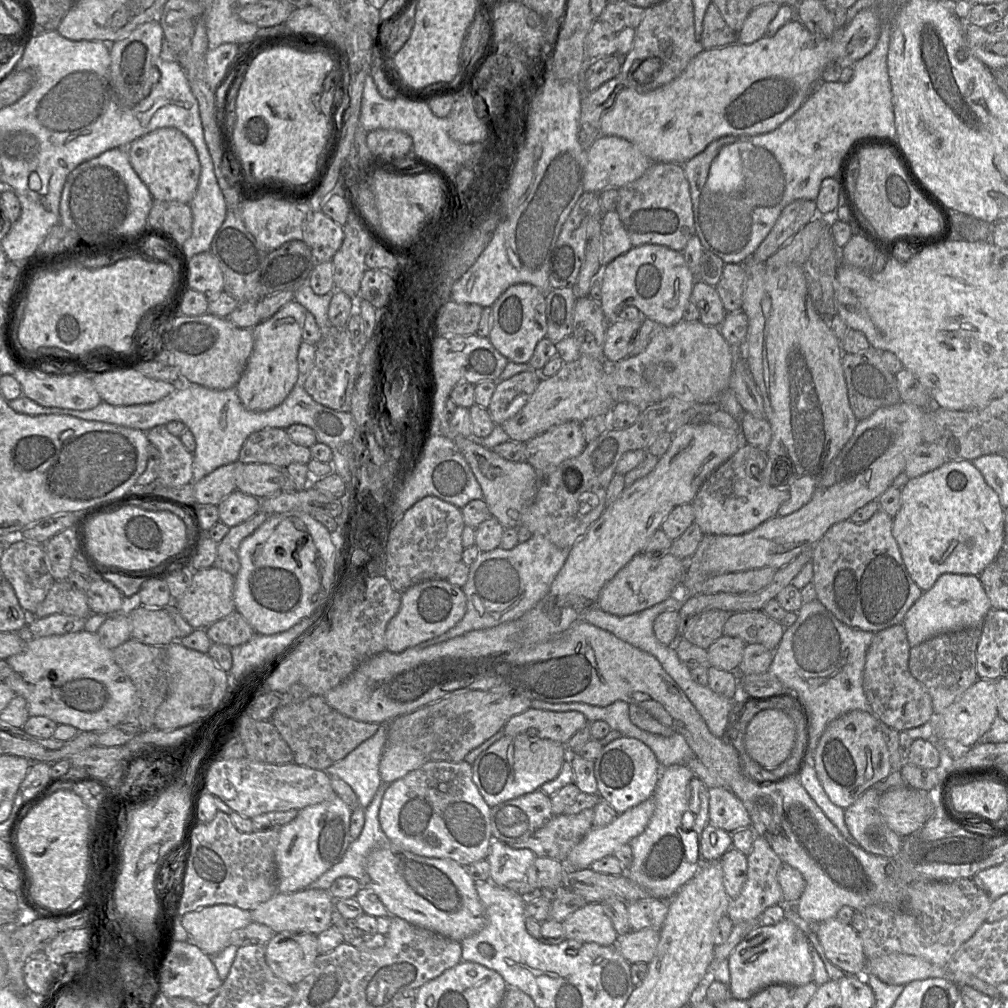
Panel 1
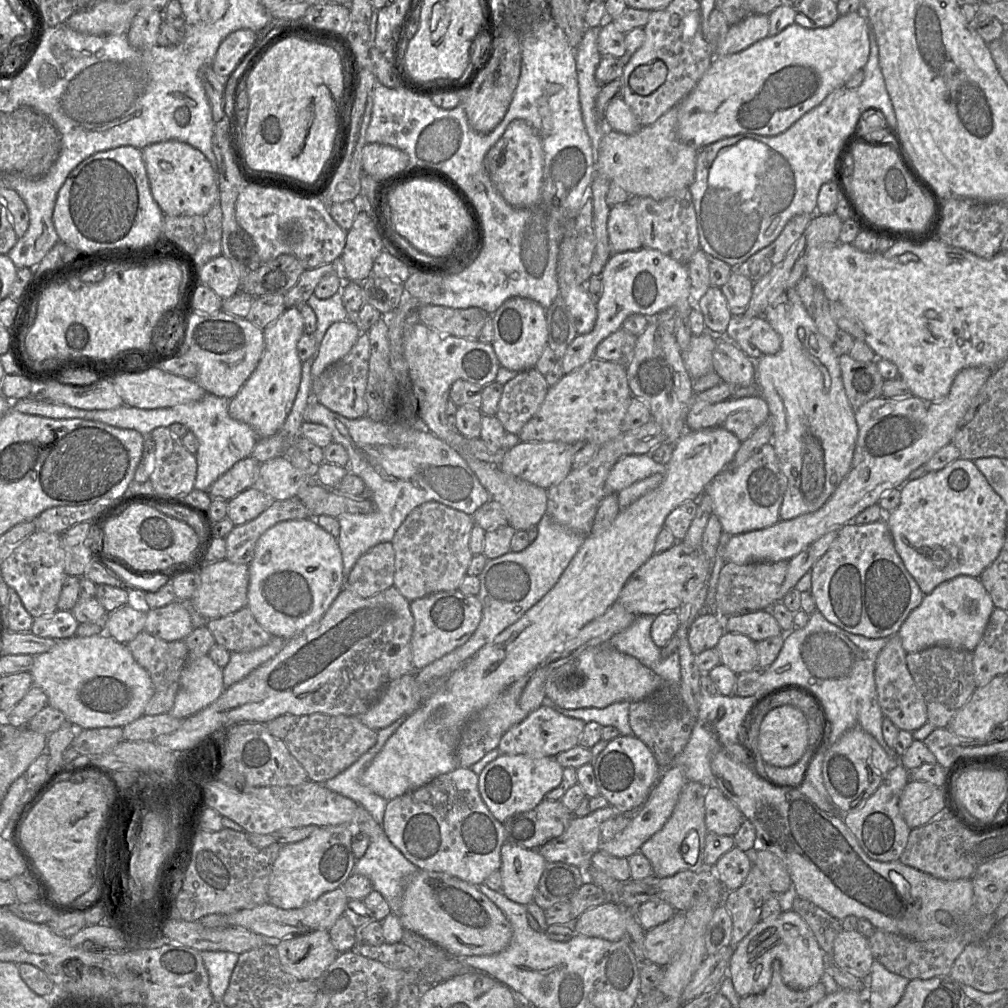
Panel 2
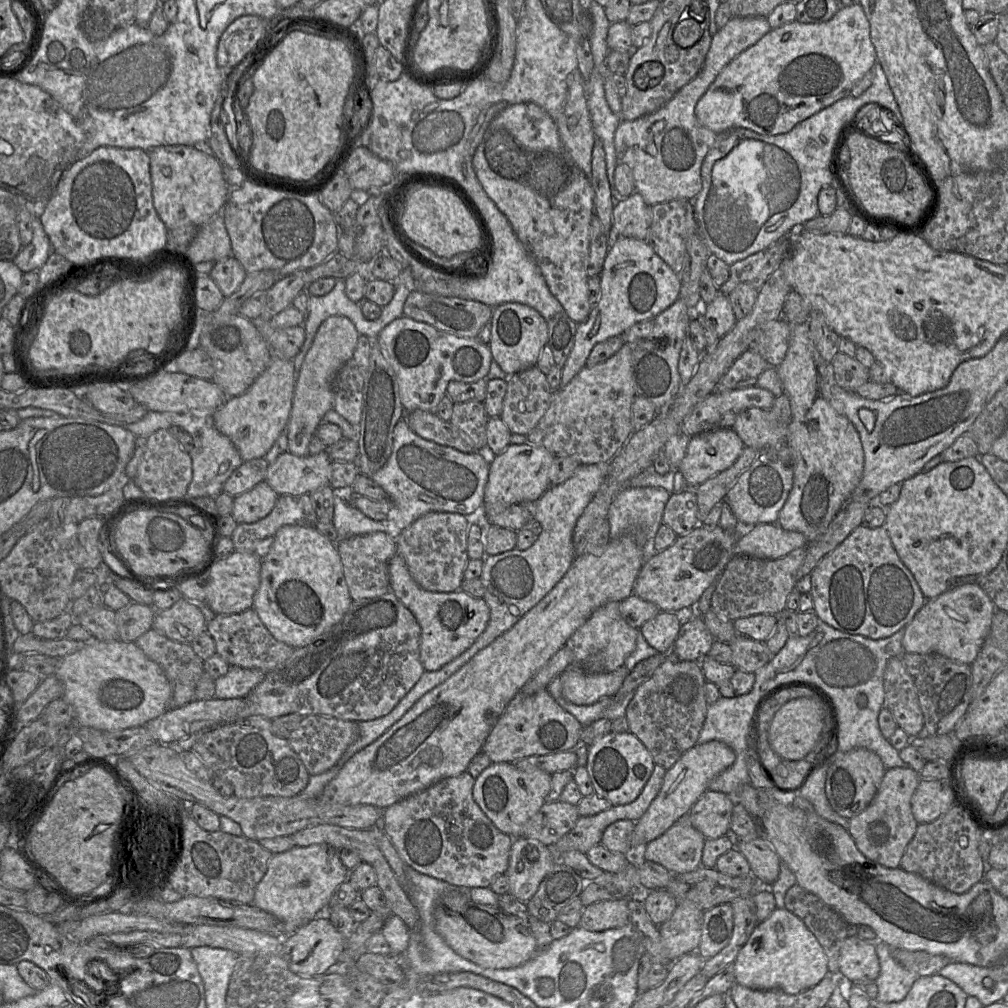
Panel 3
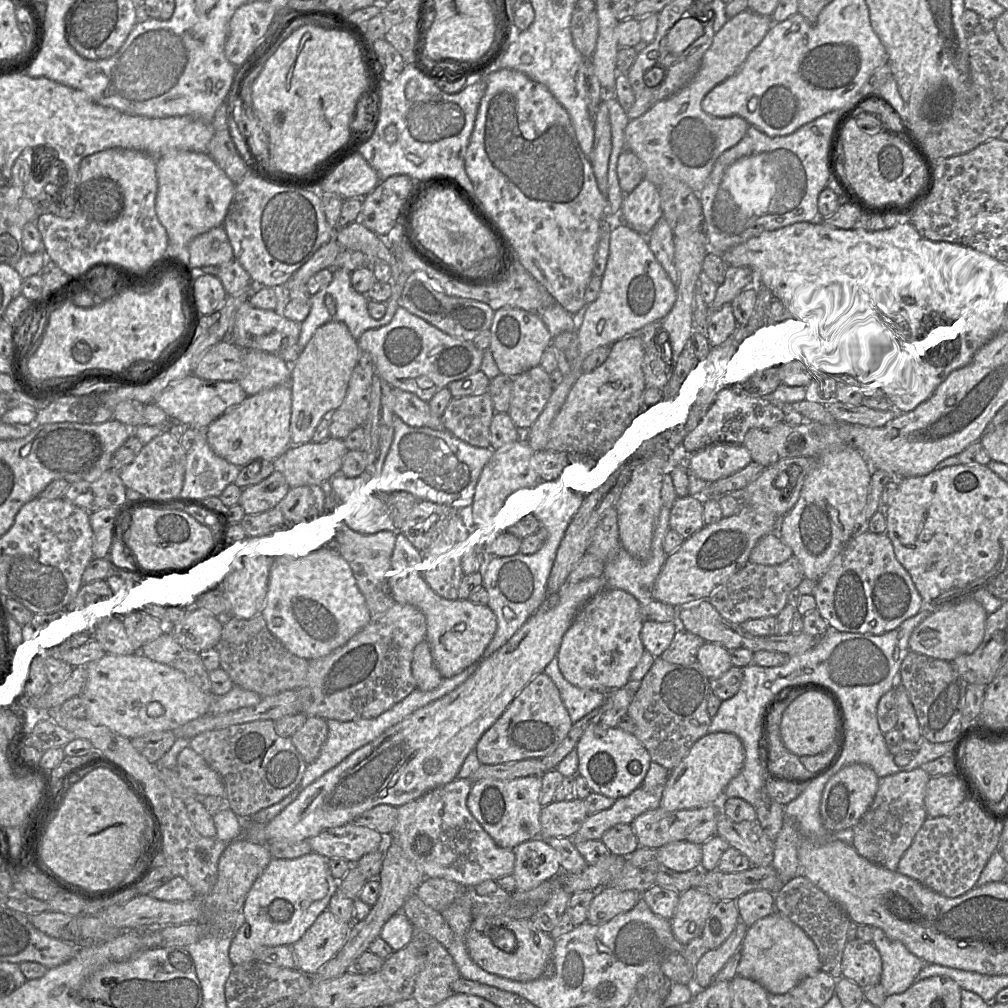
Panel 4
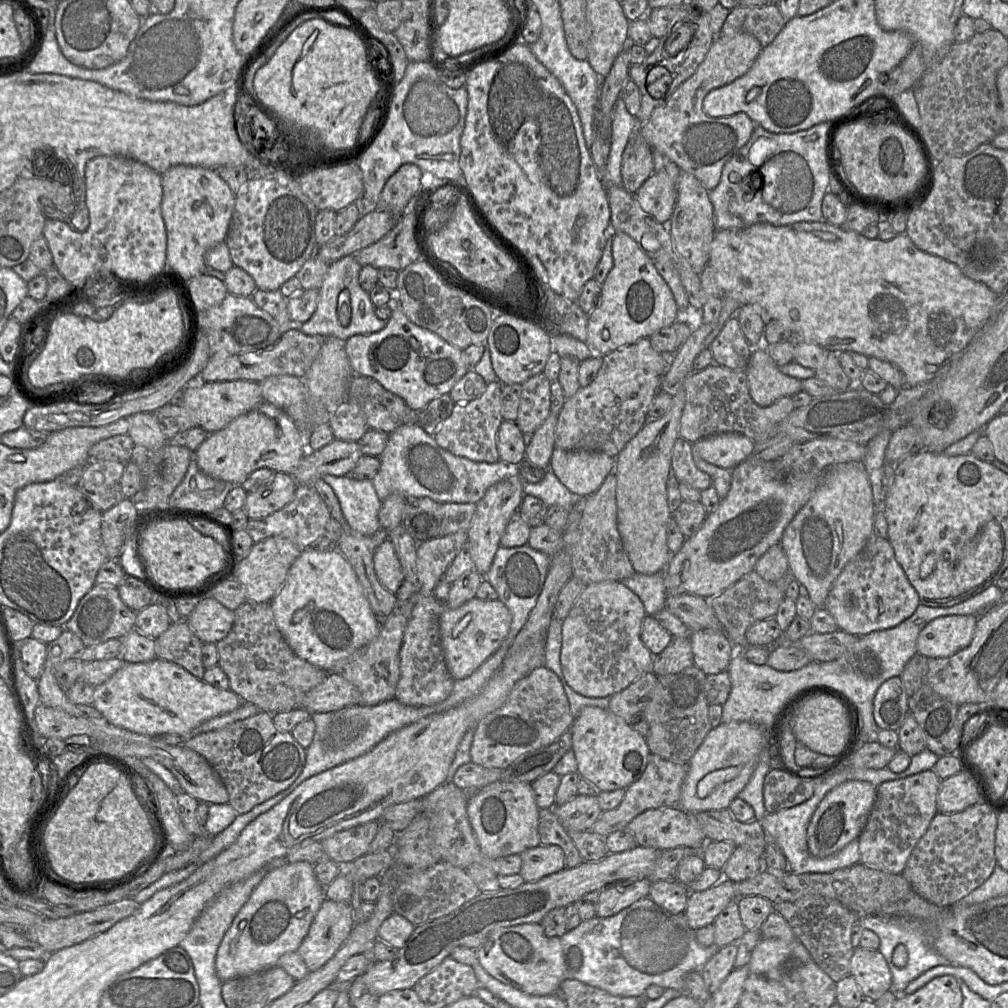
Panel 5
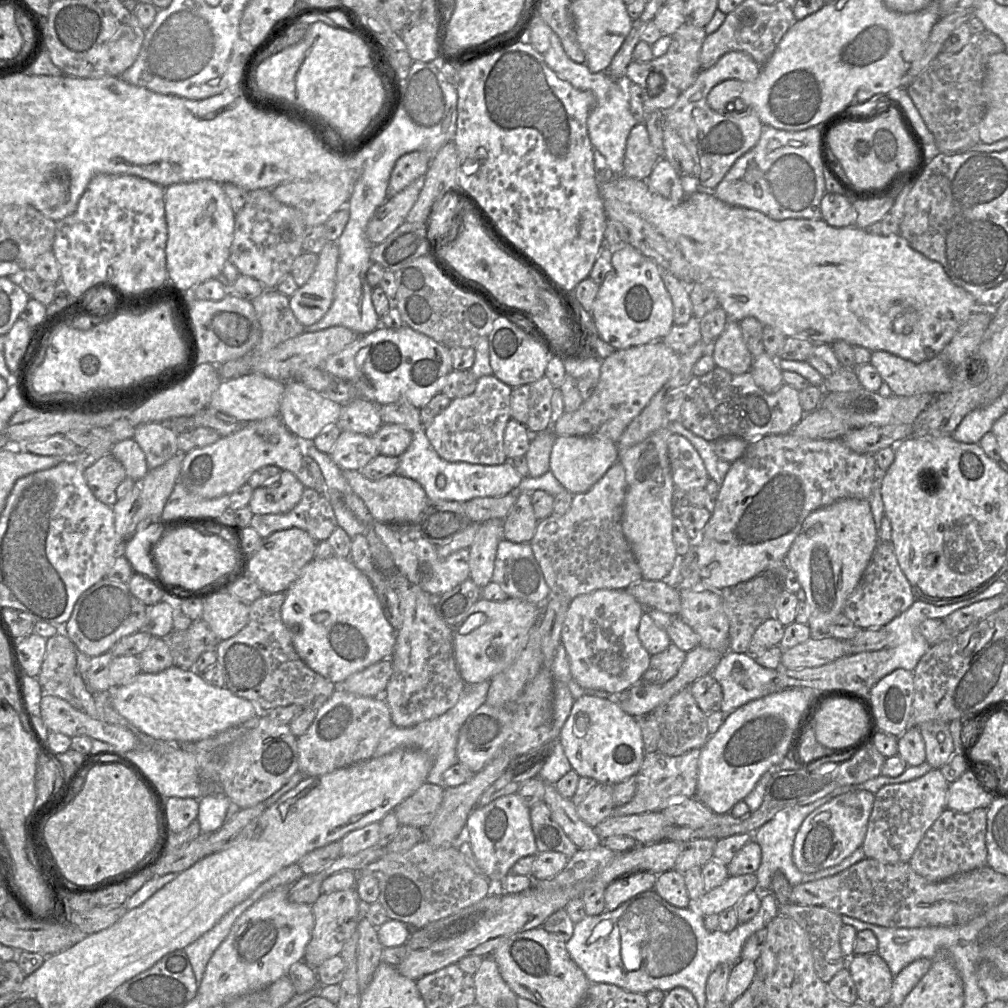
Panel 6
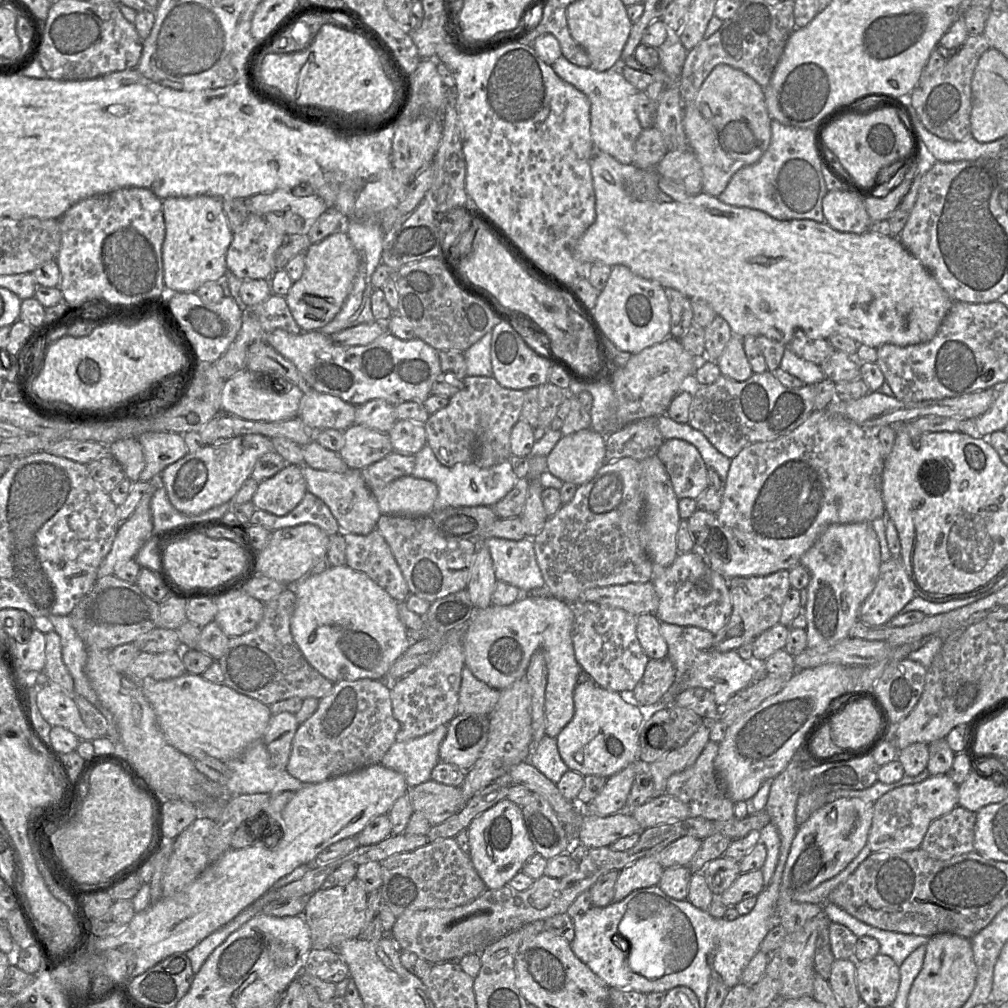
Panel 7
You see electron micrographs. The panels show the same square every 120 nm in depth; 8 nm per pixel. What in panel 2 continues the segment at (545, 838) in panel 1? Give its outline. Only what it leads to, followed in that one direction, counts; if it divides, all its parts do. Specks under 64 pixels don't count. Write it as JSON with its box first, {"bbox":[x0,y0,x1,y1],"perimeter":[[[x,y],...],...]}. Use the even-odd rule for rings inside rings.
{"bbox":[536,806,626,868],"perimeter":[[[613,806],[598,809],[584,817],[573,816],[566,830],[536,849],[548,863],[563,862],[587,868],[601,845],[603,822],[616,815],[626,815]]]}

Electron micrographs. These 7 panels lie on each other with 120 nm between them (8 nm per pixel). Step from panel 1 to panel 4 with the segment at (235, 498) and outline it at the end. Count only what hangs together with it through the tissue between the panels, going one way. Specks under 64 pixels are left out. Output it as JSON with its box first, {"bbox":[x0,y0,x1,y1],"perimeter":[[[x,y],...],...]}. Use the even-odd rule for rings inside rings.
{"bbox":[240,471,290,515],"perimeter":[[[280,471],[273,474],[264,482],[248,490],[243,490],[240,506],[246,515],[259,515],[273,510],[287,495],[290,487]]]}

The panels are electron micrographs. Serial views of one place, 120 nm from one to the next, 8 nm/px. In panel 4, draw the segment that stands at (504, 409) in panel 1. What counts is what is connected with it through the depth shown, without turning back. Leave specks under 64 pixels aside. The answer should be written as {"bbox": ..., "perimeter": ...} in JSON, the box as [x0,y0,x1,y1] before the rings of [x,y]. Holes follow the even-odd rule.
{"bbox":[508,366,551,432],"perimeter":[[[537,366],[513,380],[508,415],[517,432],[530,430],[551,398],[550,376]]]}

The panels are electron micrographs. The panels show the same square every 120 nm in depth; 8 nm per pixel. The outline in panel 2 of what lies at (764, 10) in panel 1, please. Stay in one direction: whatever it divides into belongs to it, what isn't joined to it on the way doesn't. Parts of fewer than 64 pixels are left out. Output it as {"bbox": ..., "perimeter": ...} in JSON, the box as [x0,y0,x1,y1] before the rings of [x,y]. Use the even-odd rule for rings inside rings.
{"bbox":[715,15,769,56],"perimeter":[[[751,15],[731,25],[723,41],[716,47],[715,56],[738,53],[769,36],[769,16]]]}

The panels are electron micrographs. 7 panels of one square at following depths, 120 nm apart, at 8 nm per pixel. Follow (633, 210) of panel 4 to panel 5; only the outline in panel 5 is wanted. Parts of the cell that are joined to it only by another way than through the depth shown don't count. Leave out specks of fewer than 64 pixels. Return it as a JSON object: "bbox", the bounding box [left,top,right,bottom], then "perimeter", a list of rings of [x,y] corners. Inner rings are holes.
{"bbox":[633,172,676,224],"perimeter":[[[653,172],[633,194],[641,209],[660,224],[667,224],[676,203],[676,189],[664,173]]]}

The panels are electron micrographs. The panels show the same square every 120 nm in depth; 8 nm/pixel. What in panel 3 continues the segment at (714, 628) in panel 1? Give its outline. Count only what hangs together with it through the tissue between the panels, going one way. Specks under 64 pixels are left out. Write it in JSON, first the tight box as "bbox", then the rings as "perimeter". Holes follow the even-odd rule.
{"bbox":[670,614,714,662],"perimeter":[[[696,614],[684,620],[670,653],[680,661],[700,662],[714,642],[702,617]]]}

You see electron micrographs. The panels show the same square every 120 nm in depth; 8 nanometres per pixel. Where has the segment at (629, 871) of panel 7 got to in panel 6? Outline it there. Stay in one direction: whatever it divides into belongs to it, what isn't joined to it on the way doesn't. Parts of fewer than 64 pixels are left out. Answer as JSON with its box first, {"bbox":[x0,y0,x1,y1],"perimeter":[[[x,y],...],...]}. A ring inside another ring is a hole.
{"bbox":[604,871,657,911],"perimeter":[[[639,871],[609,884],[604,891],[605,911],[613,911],[636,895],[654,889],[657,875],[649,871]]]}

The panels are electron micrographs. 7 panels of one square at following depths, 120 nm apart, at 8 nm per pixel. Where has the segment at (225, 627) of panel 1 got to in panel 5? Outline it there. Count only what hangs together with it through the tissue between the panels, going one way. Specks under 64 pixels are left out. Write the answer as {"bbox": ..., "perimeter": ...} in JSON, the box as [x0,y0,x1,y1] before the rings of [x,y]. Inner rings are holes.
{"bbox":[216,601,329,713],"perimeter":[[[246,601],[235,609],[232,629],[216,645],[218,665],[229,679],[229,689],[242,701],[252,703],[266,713],[302,708],[302,698],[329,674],[292,651],[276,625],[270,602]]]}

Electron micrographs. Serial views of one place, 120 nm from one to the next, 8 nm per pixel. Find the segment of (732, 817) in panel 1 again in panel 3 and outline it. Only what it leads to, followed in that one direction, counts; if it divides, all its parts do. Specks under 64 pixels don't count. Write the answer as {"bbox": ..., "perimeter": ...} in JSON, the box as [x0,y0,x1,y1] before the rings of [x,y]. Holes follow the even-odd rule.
{"bbox":[686,790,735,839],"perimeter":[[[707,790],[686,817],[706,839],[731,835],[730,822],[735,802],[728,794]]]}

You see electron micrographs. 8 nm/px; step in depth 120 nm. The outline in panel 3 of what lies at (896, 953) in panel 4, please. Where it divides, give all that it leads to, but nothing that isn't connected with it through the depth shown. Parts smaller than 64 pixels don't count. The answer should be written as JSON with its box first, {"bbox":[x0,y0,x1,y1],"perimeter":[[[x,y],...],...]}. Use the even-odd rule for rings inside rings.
{"bbox":[874,941,919,1003],"perimeter":[[[876,941],[875,945],[880,962],[880,973],[875,980],[878,994],[874,1003],[902,1001],[919,977],[894,960],[892,948],[889,945],[882,941]]]}

